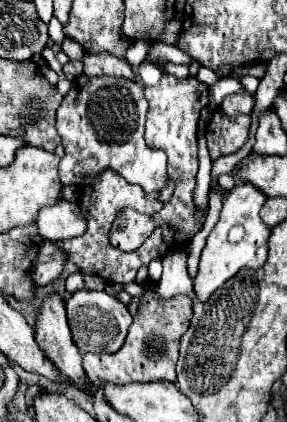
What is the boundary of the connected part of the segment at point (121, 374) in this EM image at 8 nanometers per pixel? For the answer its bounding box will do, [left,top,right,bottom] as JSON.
[84,284,192,386]

